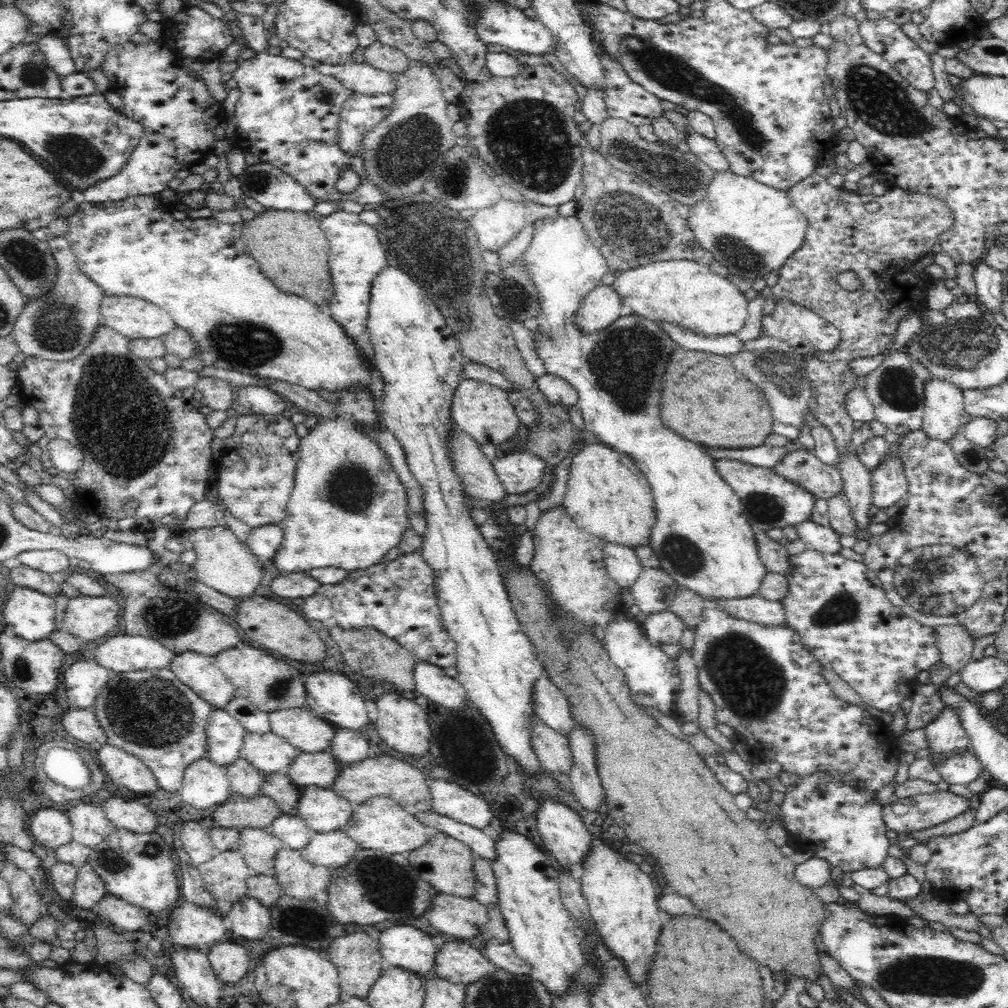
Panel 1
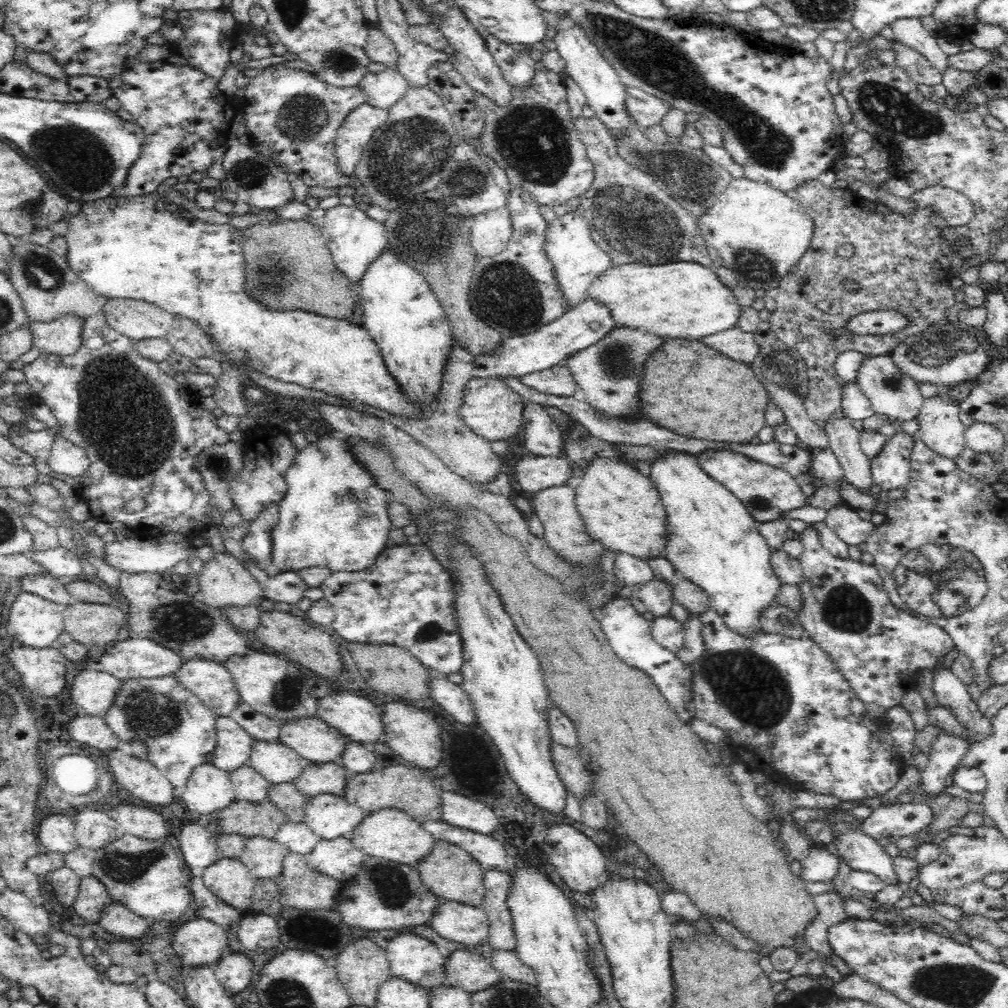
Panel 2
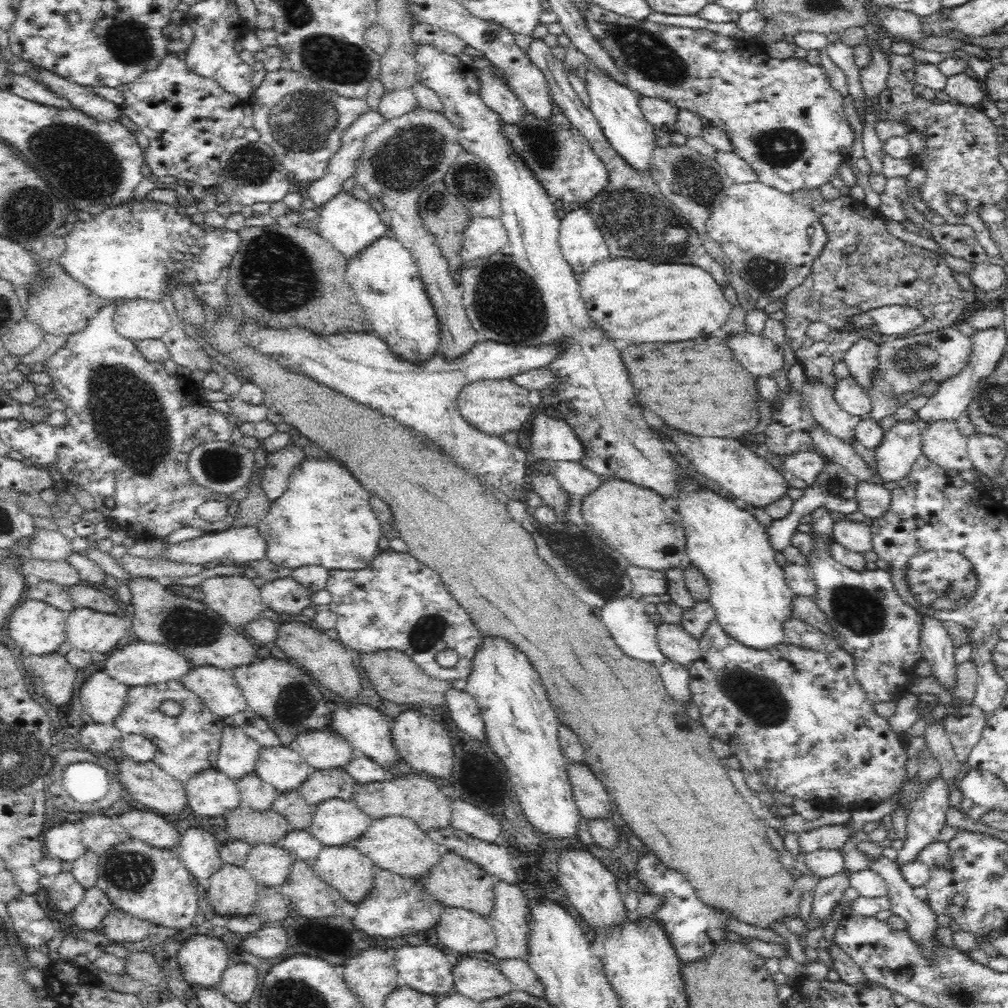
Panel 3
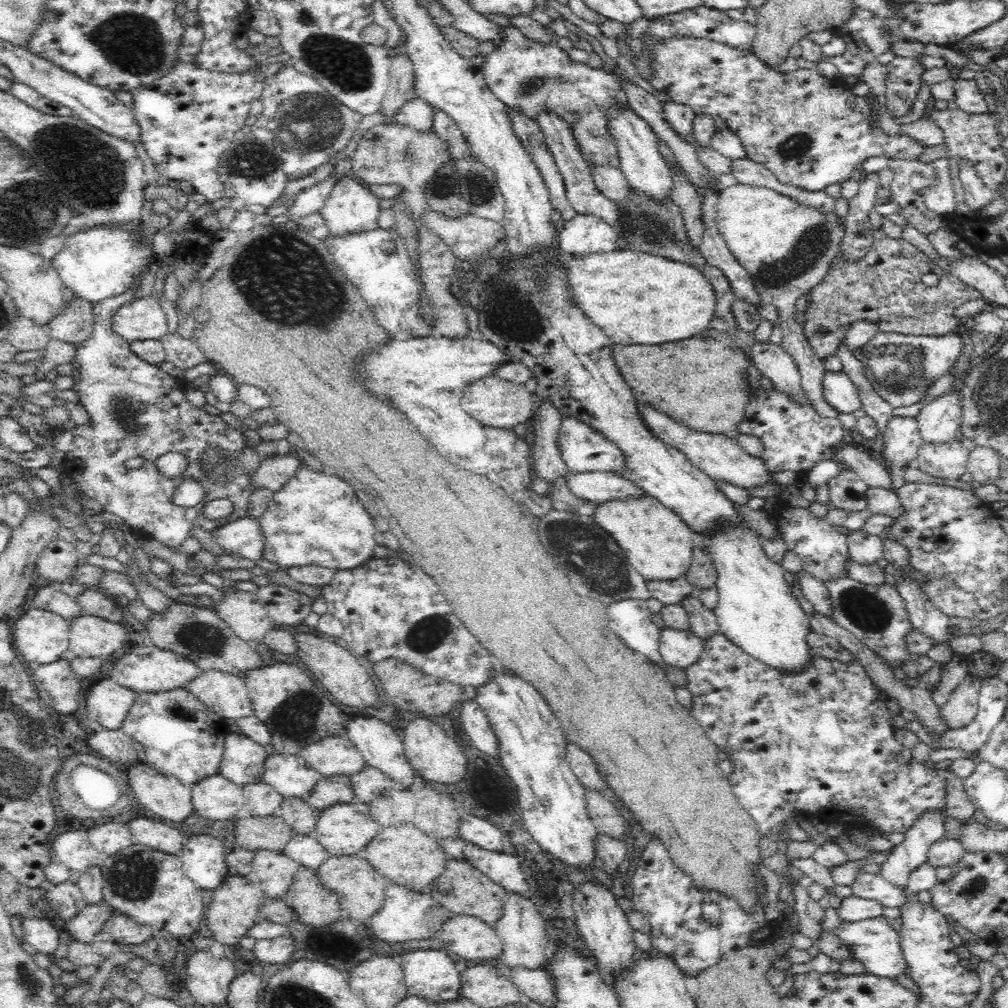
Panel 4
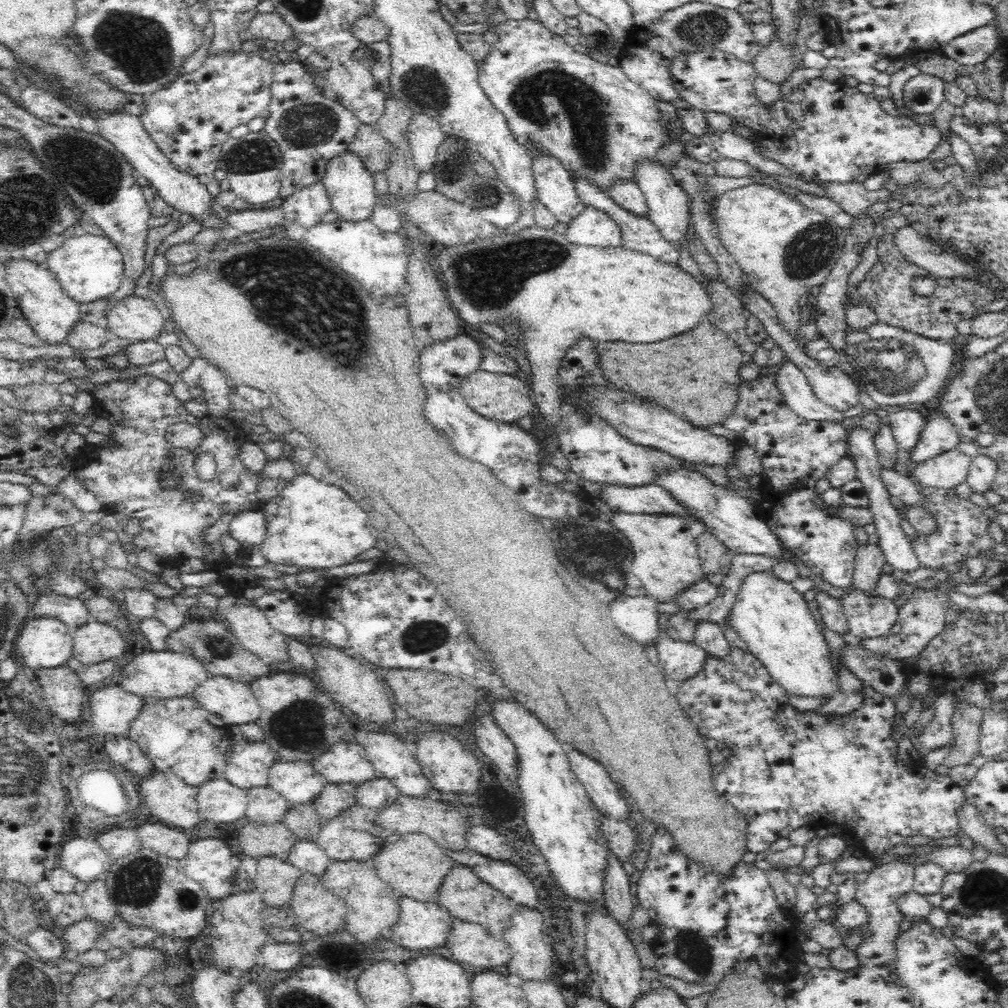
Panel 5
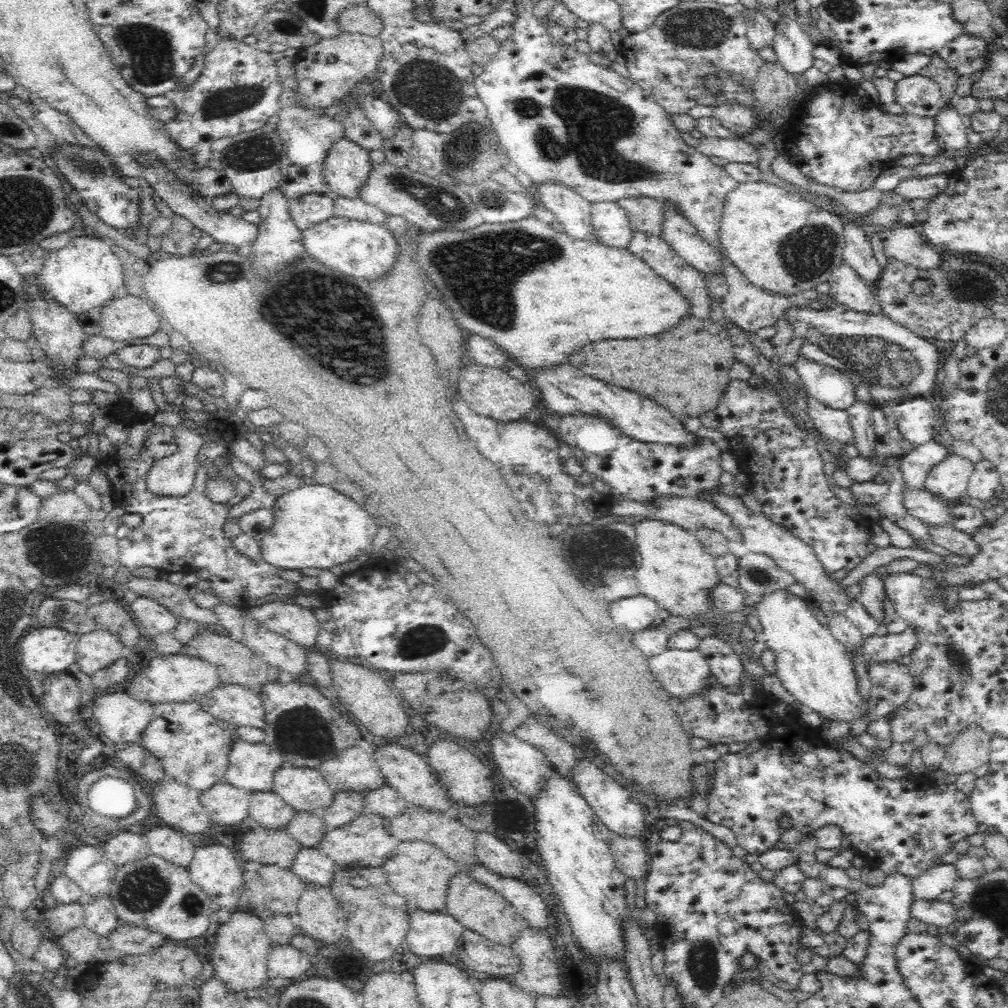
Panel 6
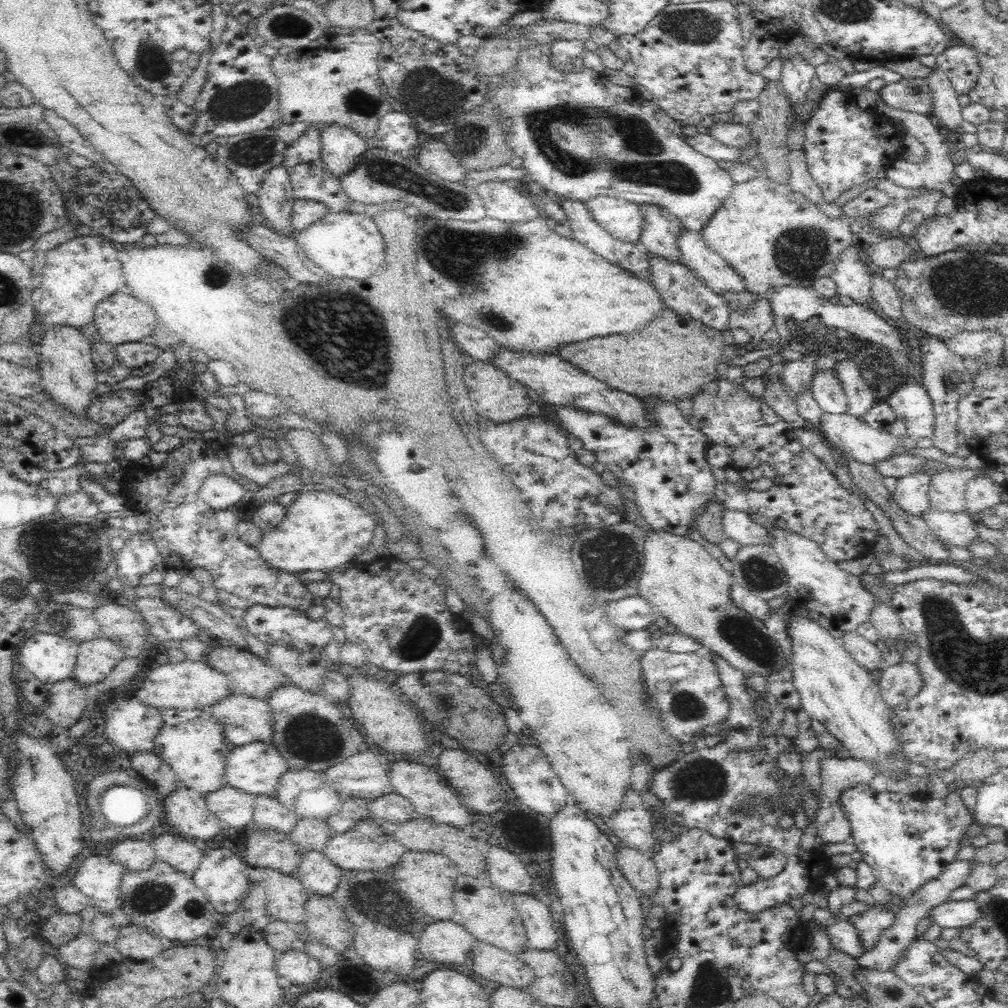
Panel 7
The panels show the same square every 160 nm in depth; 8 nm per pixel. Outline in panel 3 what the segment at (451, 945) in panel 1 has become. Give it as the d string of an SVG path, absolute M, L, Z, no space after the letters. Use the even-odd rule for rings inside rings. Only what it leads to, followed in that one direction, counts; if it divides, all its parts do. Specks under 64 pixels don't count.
M460 958L453 967L453 978L455 991L478 1003L504 997L514 990L495 963L478 958Z

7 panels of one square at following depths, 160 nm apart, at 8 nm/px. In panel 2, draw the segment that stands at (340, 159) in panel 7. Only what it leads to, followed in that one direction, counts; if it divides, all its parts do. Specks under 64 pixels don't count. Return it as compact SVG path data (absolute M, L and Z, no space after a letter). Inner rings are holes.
M338 204L325 210L325 215L319 221L321 232L327 239L327 245L332 253L332 258L340 273L346 275L350 285L354 285L357 294L360 294L359 280L362 278L367 266L388 246L388 235L383 223L372 220L366 211L358 207Z

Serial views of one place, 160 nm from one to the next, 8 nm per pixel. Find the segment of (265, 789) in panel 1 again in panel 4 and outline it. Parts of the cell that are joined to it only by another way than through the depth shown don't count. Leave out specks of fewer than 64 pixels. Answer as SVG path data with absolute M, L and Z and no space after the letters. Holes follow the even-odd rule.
M283 797L277 815L292 827L294 834L309 835L316 828L320 811L313 809L304 798Z

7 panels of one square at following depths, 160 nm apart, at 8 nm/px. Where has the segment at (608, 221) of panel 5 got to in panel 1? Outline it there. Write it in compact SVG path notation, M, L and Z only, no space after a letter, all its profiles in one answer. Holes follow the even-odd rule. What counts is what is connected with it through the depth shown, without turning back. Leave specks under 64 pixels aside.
M557 215L539 219L534 224L532 240L521 256L541 301L540 314L535 316L538 322L533 338L535 350L548 374L563 378L576 389L579 394L576 406L580 408L586 430L594 432L601 442L614 450L626 453L648 479L657 515L649 545L658 556L661 569L670 574L679 586L700 593L704 598L726 600L756 595L767 569L761 562L756 545L756 528L743 516L741 499L716 472L716 459L708 456L700 444L692 444L664 428L660 420L660 384L656 376L664 374L676 342L660 330L657 322L633 314L618 318L602 330L590 334L580 332L573 323L575 312L587 294L608 275L607 260L588 238L576 215Z

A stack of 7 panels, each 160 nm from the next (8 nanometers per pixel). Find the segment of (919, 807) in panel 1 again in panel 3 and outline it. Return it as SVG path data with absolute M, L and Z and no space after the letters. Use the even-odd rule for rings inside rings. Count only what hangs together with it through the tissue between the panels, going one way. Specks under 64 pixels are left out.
M844 824L823 825L810 831L802 831L798 835L799 850L803 854L818 849L839 849L851 836L854 829Z

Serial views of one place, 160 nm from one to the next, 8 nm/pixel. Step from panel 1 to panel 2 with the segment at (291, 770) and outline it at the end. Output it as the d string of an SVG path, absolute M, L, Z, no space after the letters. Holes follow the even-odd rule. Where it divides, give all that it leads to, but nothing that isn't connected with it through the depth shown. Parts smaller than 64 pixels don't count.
M309 762L308 768L294 778L296 789L307 798L316 794L343 796L349 776L342 764L335 762Z

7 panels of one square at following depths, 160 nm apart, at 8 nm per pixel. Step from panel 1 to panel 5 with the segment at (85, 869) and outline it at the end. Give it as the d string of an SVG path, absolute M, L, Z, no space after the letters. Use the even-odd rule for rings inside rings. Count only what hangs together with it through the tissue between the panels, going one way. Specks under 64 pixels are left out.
M84 918L74 924L65 926L60 932L60 937L66 942L68 950L74 952L88 952L95 948L96 940L105 930L103 924Z

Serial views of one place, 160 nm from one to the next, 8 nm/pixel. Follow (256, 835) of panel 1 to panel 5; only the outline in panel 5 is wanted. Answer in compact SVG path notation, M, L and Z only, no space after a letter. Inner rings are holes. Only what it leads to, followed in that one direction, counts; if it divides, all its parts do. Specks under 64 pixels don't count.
M272 856L257 859L254 886L268 907L284 907L291 902L292 892L303 871Z

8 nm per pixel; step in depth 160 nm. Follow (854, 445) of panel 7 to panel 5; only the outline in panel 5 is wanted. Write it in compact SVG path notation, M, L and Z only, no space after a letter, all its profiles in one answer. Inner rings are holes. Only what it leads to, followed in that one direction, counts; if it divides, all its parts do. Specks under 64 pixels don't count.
M792 361L775 365L774 375L778 389L784 393L784 400L804 420L826 420L843 422L844 411L838 411L824 404L812 390L806 375Z

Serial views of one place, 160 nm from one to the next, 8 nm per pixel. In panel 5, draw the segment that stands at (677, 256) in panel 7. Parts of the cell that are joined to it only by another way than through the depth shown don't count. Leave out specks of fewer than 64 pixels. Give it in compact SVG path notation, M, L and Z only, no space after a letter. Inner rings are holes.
M620 180L616 184L610 184L607 192L611 199L624 210L643 216L648 214L648 201L644 191L638 186L636 181Z

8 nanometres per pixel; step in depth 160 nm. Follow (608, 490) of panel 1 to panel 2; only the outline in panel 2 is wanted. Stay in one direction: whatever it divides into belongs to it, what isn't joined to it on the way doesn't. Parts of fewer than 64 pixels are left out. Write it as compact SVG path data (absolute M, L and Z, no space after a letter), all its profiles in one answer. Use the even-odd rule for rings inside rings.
M594 458L586 468L583 469L583 473L579 479L579 486L574 488L576 496L576 507L579 516L582 518L583 524L585 525L585 530L588 535L602 543L606 549L614 551L617 554L623 553L632 555L636 558L640 558L644 561L649 559L665 557L665 545L667 542L667 515L665 512L665 507L661 502L661 497L659 496L658 490L652 485L652 481L646 471L643 469L638 469L636 466L632 466L625 462L625 460L620 460L619 458Z

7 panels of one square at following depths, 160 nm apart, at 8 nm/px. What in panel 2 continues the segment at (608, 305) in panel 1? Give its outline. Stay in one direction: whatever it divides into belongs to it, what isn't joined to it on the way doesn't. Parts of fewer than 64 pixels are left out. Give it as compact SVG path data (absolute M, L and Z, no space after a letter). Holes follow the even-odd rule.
M586 298L578 306L564 312L558 320L540 326L524 336L504 337L489 353L479 354L474 361L476 378L500 378L500 376L522 376L560 365L563 361L596 344L615 327L610 309Z

